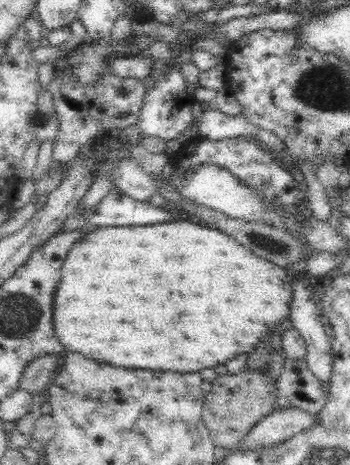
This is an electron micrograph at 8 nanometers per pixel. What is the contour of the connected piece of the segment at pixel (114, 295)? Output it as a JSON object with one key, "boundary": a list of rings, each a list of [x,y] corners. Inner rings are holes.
{"boundary":[[[191,218],[172,220],[171,222],[155,223],[152,225],[131,225],[124,226],[104,226],[89,227],[80,241],[76,241],[65,256],[62,273],[60,273],[60,283],[54,293],[54,331],[56,339],[60,340],[64,351],[76,351],[82,353],[88,359],[108,363],[114,367],[124,367],[124,369],[154,369],[154,371],[175,371],[182,373],[198,372],[205,367],[220,365],[228,359],[232,359],[238,353],[254,353],[254,347],[258,341],[262,341],[266,336],[266,331],[274,329],[280,325],[282,319],[288,319],[288,301],[292,297],[290,290],[291,277],[282,267],[271,263],[267,259],[260,259],[248,249],[244,249],[227,233],[220,231],[211,225],[203,225]]]}

